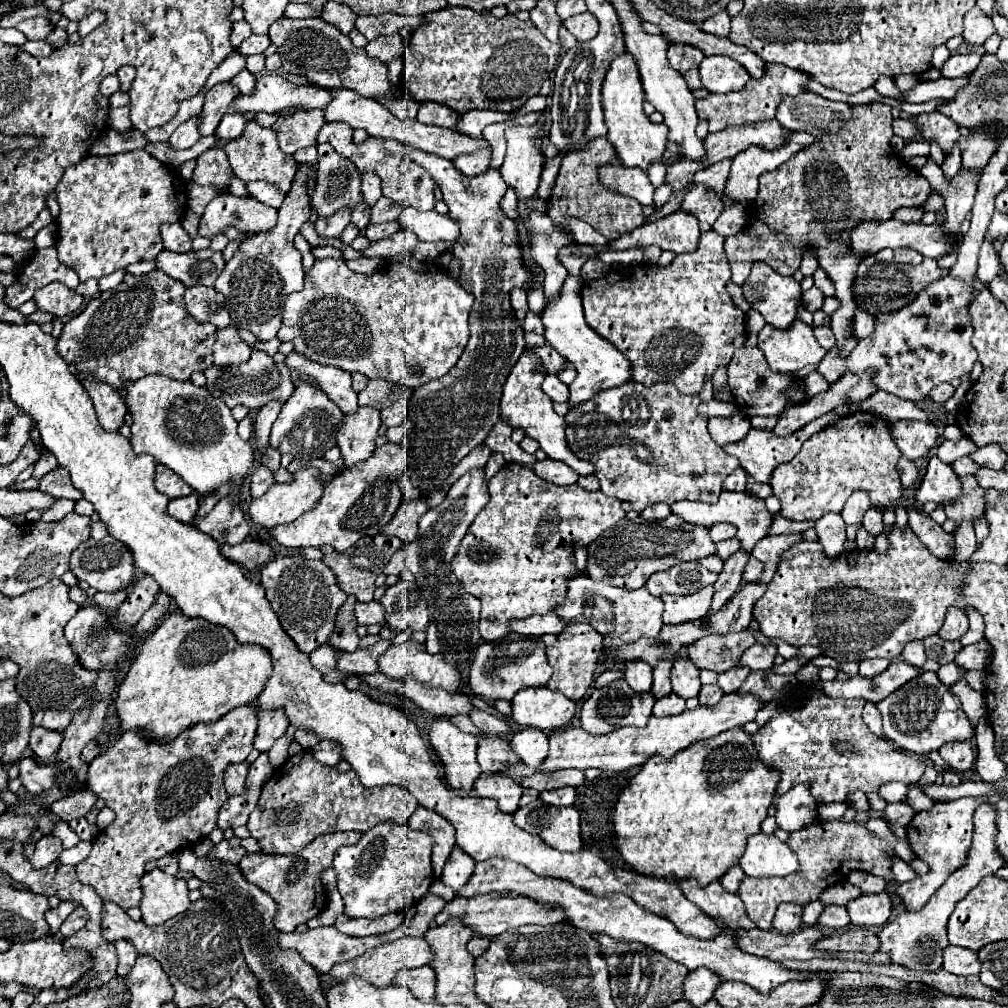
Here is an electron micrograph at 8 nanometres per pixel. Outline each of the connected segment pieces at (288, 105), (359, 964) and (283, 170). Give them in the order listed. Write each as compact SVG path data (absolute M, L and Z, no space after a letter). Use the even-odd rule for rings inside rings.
M259 75L251 95L239 93L233 99L233 109L239 113L273 113L299 107L301 111L323 109L331 103L329 89L319 85L295 85L281 75Z
M401 937L401 939L393 941L393 943L385 943L385 945L381 945L381 947L371 949L367 955L361 955L361 957L357 957L355 961L335 965L335 967L329 971L329 975L331 975L337 983L347 981L351 975L359 975L361 979L373 983L375 987L387 987L387 985L391 985L391 979L395 977L395 971L399 971L399 969L423 967L423 965L427 965L431 959L433 959L433 953L431 953L431 949L429 949L429 945L425 943L423 937Z
M249 121L245 125L243 137L239 137L235 141L229 141L225 145L225 153L229 157L233 173L241 181L245 181L245 183L267 181L267 183L273 183L283 193L287 193L290 189L297 162L293 156L287 155L281 150L277 135L275 135L273 129L263 129L255 121Z

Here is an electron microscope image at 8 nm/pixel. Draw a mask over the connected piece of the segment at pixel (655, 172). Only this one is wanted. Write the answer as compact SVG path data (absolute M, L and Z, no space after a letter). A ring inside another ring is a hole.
M655 163L655 167L651 167L651 171L647 175L649 175L653 187L661 187L665 183L665 171L667 169L665 169L663 163Z

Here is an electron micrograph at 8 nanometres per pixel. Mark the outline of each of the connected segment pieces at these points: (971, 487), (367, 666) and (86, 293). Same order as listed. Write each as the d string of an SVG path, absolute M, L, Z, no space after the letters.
M973 475L961 477L963 483L963 495L945 507L947 519L953 519L959 527L963 521L975 523L985 513L985 489L981 489Z
M379 641L367 649L357 649L353 653L337 653L335 669L341 673L351 673L351 675L375 673L377 671L377 657L383 655L389 645L391 645L389 641Z
M95 279L83 281L83 283L79 283L79 287L77 287L75 291L77 291L79 295L83 295L83 297L93 297L93 295L99 293L99 283L97 283Z

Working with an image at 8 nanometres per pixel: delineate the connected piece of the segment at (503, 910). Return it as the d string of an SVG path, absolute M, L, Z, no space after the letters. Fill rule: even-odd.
M487 893L487 895L477 895L477 897L455 897L453 901L449 901L445 905L445 909L441 913L435 915L435 923L443 925L449 919L459 917L463 921L465 927L469 927L473 933L479 933L481 937L495 937L505 933L507 929L517 929L521 925L527 923L537 923L537 925L551 925L551 923L559 923L565 921L563 911L559 911L557 907L543 907L531 899L525 899L521 895L509 895L509 893Z

